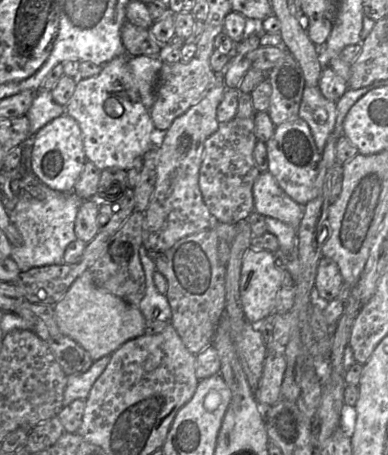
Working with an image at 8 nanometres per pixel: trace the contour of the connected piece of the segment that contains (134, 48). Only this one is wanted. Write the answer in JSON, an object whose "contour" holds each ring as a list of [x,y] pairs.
{"contour":[[[126,20],[121,28],[121,40],[129,56],[158,56],[162,44],[154,38],[149,29],[136,26]]]}

